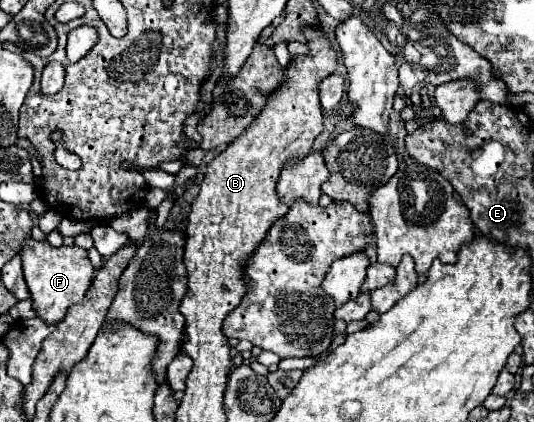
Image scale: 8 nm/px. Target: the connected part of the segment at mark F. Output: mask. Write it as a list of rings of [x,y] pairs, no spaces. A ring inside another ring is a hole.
[[[26,239],[20,249],[24,279],[28,283],[34,311],[40,319],[46,319],[46,323],[58,323],[64,319],[70,305],[76,305],[84,299],[84,293],[90,287],[94,267],[90,263],[88,251],[78,245],[60,245],[52,247],[48,241],[36,241]]]

